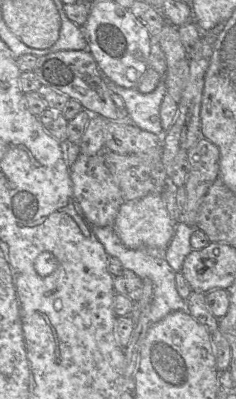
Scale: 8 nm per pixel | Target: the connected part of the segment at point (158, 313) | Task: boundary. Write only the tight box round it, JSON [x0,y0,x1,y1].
[92,227,186,325]

